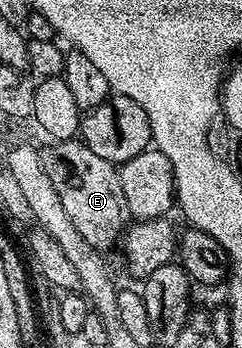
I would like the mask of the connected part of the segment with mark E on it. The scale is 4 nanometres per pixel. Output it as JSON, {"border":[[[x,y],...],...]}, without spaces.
{"border":[[[80,139],[58,141],[49,146],[48,150],[43,150],[43,163],[50,181],[58,191],[63,210],[92,248],[107,251],[115,241],[117,244],[121,240],[122,230],[130,221],[117,166],[94,155],[94,151],[90,151],[90,147],[86,147]]]}

